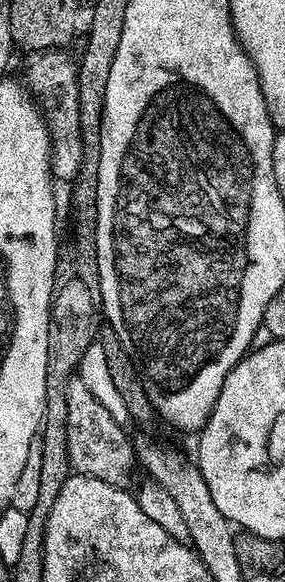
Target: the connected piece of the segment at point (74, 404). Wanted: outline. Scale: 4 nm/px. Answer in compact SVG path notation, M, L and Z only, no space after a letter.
M71 378L66 386L68 422L66 436L68 438L68 460L73 473L87 474L96 480L104 480L116 487L123 485L122 481L130 474L130 469L136 466L136 455L133 441L122 432L123 427L114 419L80 378Z

